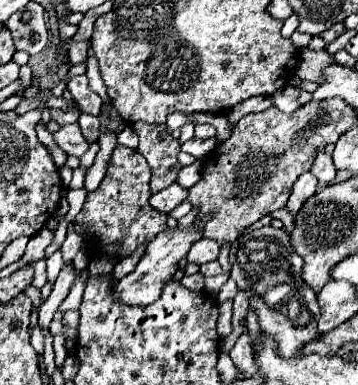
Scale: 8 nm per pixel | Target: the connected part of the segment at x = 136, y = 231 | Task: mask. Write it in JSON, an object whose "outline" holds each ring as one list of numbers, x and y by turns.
{"outline":[[116,145,100,187,88,193,82,211,74,219,88,231,86,245,90,257,96,257,98,253,116,255,116,259,130,257,140,245,148,245,160,231,168,227,166,225,168,215,156,211,148,203,152,195,148,181,150,181,150,167,140,157,140,153,124,145]]}

